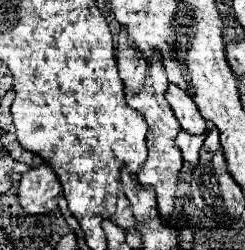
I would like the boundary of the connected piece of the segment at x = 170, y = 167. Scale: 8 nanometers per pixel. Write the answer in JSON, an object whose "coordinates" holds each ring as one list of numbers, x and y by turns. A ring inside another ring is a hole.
{"coordinates":[[120,34,120,42,118,46,128,46,130,48,130,58,124,56,122,50,116,48,116,60,118,60,118,72,120,78,124,82,124,94,126,94,126,102,130,104,130,108,142,112,146,124,148,124,148,134,146,134,146,144,148,144,148,160,142,166,140,174,138,174,138,182,144,188,154,188,156,192,156,200,158,200,158,212,162,216,162,220,170,220,174,214,174,198,176,198,176,184,178,184,178,174,182,170,182,154,180,148,174,144,174,138,178,136,178,132,182,130,170,104,166,102,164,94,168,90,168,78,166,78,166,70,164,64,160,62,160,58,156,56,152,62,144,60,142,54,132,46,132,42,126,38,126,34],[128,66,128,70,124,68]]}

